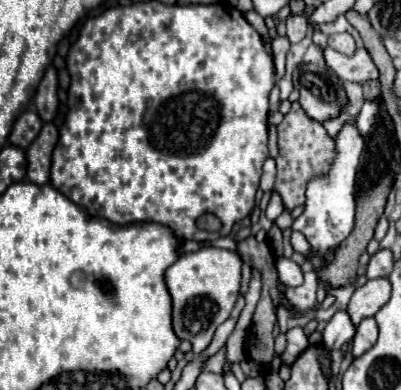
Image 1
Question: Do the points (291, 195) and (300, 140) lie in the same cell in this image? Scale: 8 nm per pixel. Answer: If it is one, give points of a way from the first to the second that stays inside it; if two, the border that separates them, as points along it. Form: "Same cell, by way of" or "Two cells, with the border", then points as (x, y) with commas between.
Same cell, by way of (297, 175), (293, 163)

